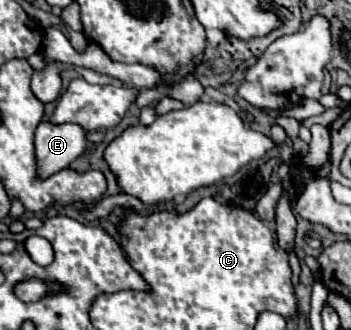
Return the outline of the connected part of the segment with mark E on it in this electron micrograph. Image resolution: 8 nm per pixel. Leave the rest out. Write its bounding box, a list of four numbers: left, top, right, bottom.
[36,121,92,177]

